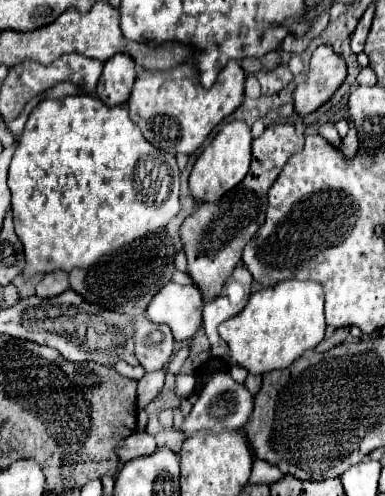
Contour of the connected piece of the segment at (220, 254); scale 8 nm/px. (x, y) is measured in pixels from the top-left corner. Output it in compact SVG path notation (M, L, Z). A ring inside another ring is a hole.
M279 122L269 126L259 138L253 140L253 162L247 176L231 192L221 196L217 202L197 202L195 212L185 218L181 226L181 242L187 256L187 274L201 290L203 300L211 302L227 280L227 276L241 262L243 246L251 240L257 228L265 220L267 190L289 160L303 148L303 134L293 124Z

